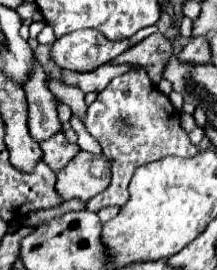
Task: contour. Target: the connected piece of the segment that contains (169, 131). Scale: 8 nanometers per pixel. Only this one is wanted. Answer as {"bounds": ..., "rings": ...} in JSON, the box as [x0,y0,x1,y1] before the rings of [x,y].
{"bounds":[83,70,199,212],"rings":[[[129,70],[127,74],[113,78],[89,106],[83,124],[85,130],[101,144],[103,154],[113,160],[113,178],[109,188],[87,202],[87,210],[91,212],[99,212],[105,206],[123,206],[129,200],[127,184],[141,164],[155,162],[165,156],[193,158],[199,154],[197,146],[187,140],[187,134],[179,124],[179,112],[173,108],[169,98],[159,92],[151,80],[147,80],[147,74],[143,72]]]}

